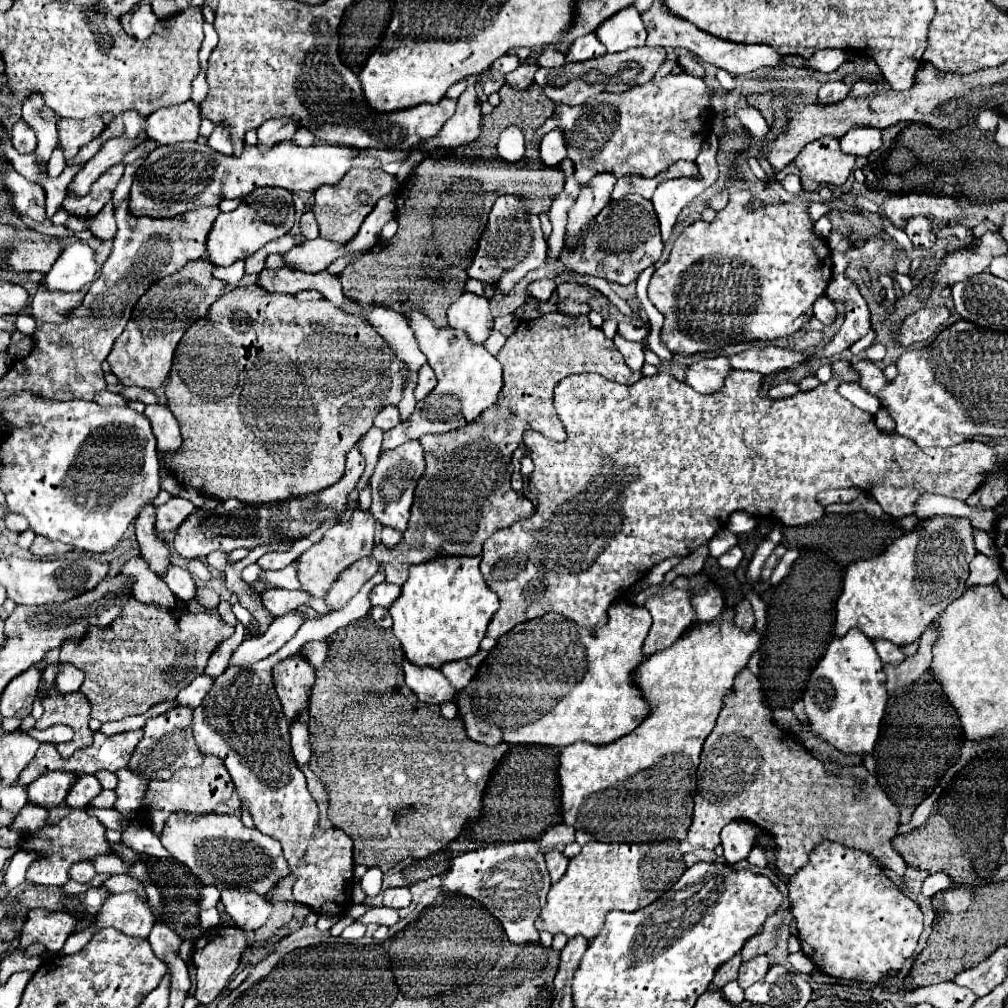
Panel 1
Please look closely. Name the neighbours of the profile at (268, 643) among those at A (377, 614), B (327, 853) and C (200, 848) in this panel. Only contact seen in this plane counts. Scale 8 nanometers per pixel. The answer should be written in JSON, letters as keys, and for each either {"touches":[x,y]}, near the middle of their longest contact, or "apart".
{"A":"apart","B":{"touches":[269,654]},"C":"apart"}

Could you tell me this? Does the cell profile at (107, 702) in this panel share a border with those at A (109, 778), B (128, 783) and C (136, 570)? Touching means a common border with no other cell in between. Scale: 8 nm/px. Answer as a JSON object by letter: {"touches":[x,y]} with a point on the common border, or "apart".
{"A":"apart","B":"apart","C":{"touches":[153,603]}}

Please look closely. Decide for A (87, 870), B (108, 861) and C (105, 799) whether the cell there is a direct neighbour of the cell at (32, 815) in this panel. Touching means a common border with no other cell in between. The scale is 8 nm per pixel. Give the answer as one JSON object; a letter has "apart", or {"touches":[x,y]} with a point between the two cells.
{"A":"apart","B":"apart","C":"apart"}

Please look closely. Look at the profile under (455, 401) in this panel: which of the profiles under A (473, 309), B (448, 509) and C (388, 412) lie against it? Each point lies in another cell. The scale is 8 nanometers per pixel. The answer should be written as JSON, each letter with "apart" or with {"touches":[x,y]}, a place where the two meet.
{"A":{"touches":[466,335]},"B":{"touches":[482,412]},"C":{"touches":[393,427]}}

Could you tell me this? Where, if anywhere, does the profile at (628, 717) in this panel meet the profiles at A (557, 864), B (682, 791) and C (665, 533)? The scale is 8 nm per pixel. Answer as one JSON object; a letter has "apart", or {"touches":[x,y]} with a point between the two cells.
{"A":"apart","B":{"touches":[628,732]},"C":{"touches":[564,617]}}

